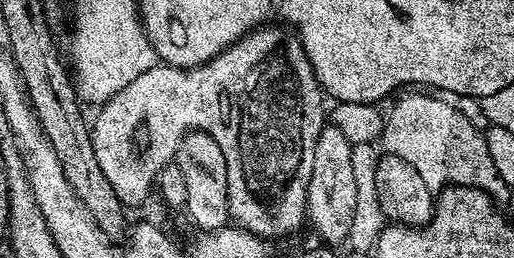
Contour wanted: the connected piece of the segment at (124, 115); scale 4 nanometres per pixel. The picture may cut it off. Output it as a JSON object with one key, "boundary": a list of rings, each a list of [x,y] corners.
{"boundary":[[[262,26],[254,28],[253,31],[245,35],[242,40],[235,41],[235,43],[233,43],[226,52],[221,52],[216,56],[216,58],[210,60],[208,64],[201,64],[198,68],[170,68],[168,66],[158,66],[151,70],[147,70],[147,74],[139,74],[139,78],[135,78],[135,82],[131,82],[131,86],[123,86],[123,90],[119,90],[119,94],[115,94],[110,100],[107,100],[104,104],[100,105],[98,112],[101,113],[99,113],[95,118],[92,117],[91,131],[93,133],[93,145],[95,146],[95,158],[99,158],[99,166],[102,168],[103,174],[106,175],[107,182],[111,182],[111,186],[115,190],[116,196],[121,200],[122,205],[124,207],[131,208],[131,206],[137,206],[143,203],[148,198],[151,190],[154,191],[162,170],[174,161],[174,154],[179,148],[181,136],[175,134],[169,140],[169,152],[161,152],[161,128],[181,128],[180,130],[196,130],[199,132],[205,132],[208,136],[213,136],[215,138],[215,142],[219,142],[219,150],[223,150],[223,158],[227,158],[227,198],[229,199],[229,215],[232,223],[236,225],[236,227],[245,228],[246,231],[254,232],[254,234],[262,238],[270,238],[269,236],[289,236],[297,227],[300,226],[301,223],[304,225],[307,220],[307,213],[305,211],[305,207],[307,206],[307,186],[311,182],[311,170],[315,166],[315,144],[319,142],[321,129],[326,127],[327,124],[327,115],[323,112],[323,102],[321,101],[322,95],[321,86],[317,83],[311,62],[303,50],[300,36],[294,34],[285,26]]]}

